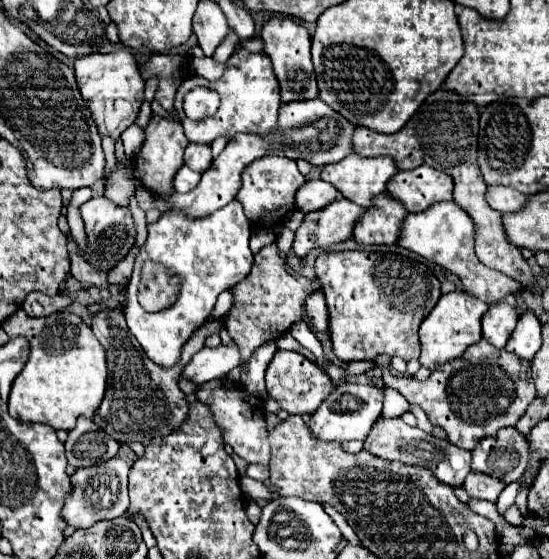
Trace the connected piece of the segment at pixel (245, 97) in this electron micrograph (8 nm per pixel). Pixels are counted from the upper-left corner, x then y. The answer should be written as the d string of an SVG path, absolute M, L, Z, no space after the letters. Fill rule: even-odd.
M239 48L233 52L233 56L229 58L229 68L227 72L219 78L219 80L207 80L203 76L189 76L187 80L183 80L183 84L177 90L175 96L175 110L181 118L185 136L189 142L197 142L197 144L211 144L215 138L225 136L227 140L235 138L235 134L243 132L243 134L257 134L257 136L267 136L269 132L273 132L277 128L277 114L279 114L281 102L279 102L279 82L273 74L271 68L271 60L265 54L253 54L245 48ZM197 86L205 86L215 90L221 96L221 106L217 110L215 116L205 118L205 120L189 120L183 112L183 98L191 88Z

